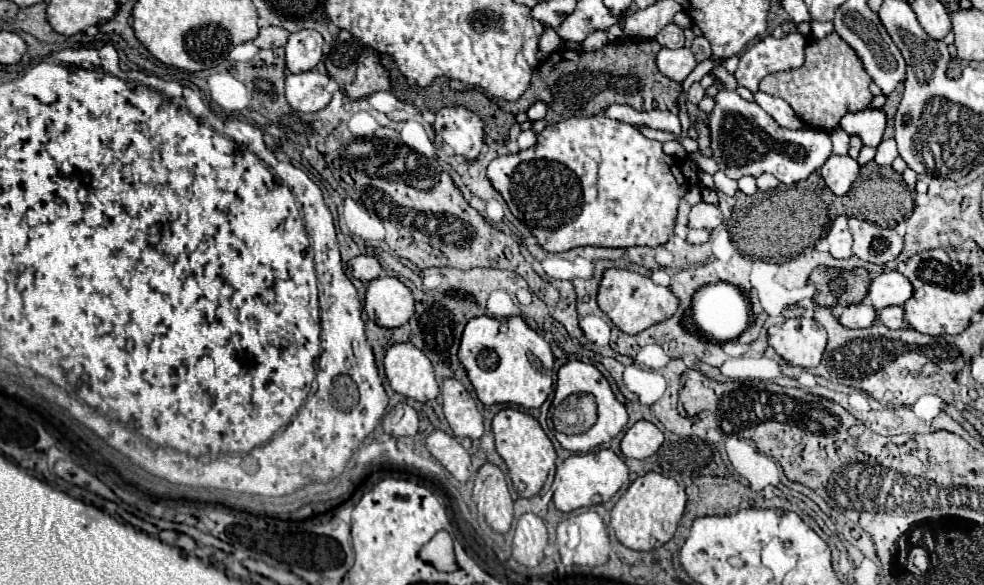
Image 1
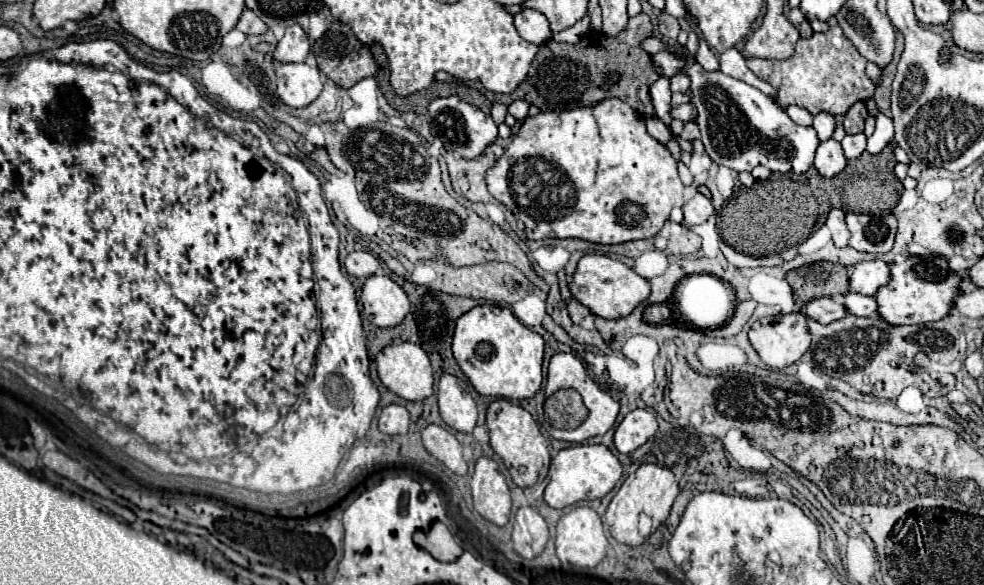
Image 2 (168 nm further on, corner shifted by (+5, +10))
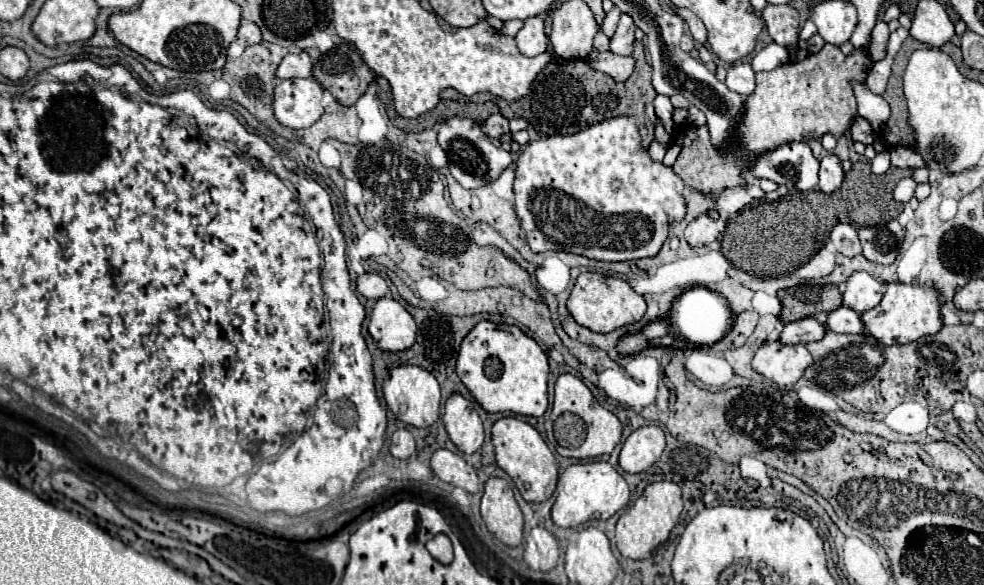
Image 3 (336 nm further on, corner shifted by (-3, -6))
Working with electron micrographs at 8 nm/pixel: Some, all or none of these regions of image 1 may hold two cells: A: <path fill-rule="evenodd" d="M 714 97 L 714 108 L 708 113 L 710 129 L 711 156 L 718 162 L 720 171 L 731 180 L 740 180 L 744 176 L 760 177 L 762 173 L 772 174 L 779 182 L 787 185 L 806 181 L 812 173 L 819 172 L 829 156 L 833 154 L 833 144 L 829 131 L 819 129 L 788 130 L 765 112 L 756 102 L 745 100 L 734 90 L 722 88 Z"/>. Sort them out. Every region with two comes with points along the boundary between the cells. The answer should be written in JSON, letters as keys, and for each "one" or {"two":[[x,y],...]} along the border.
{"A":"one"}

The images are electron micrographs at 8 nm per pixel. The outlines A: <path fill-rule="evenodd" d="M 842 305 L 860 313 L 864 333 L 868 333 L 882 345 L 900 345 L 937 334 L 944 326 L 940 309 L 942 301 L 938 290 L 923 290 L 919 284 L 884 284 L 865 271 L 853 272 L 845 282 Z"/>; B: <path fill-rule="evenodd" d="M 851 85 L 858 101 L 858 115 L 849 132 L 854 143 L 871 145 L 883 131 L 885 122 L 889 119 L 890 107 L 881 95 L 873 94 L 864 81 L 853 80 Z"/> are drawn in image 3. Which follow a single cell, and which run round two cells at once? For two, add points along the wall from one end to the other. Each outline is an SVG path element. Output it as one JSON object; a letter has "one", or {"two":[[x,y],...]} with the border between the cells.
{"A":{"two":[[884,286],[880,300],[873,307],[860,313]]},"B":{"two":[[857,115],[860,115],[870,125],[876,136]]}}

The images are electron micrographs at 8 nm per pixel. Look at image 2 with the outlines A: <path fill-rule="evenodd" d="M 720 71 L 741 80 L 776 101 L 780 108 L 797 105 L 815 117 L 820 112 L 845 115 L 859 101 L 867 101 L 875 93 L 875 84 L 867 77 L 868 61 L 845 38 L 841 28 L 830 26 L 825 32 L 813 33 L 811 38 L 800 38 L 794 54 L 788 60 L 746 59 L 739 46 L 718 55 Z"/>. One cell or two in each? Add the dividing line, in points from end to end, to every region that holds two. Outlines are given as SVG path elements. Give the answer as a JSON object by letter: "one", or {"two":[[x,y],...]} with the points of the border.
{"A":{"two":[[746,59],[745,63],[747,66],[777,91],[776,101]]}}

